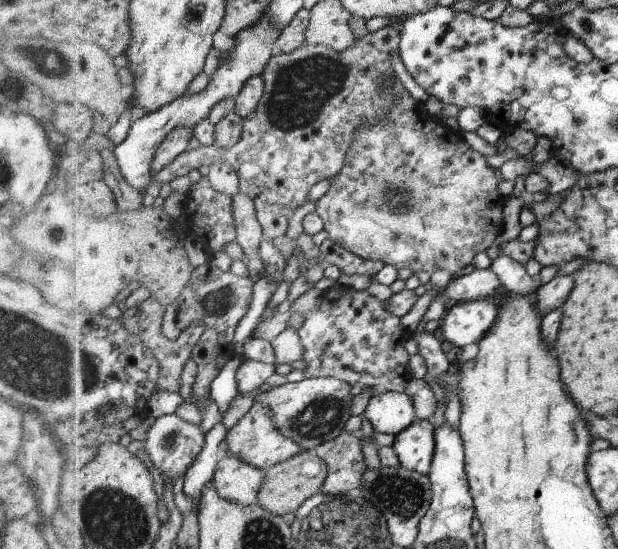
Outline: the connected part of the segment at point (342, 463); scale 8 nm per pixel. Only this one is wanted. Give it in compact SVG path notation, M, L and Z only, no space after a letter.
M344 430L333 441L318 446L319 456L329 467L329 476L326 477L321 492L327 495L345 495L359 488L368 468L362 442L360 433L347 433Z

